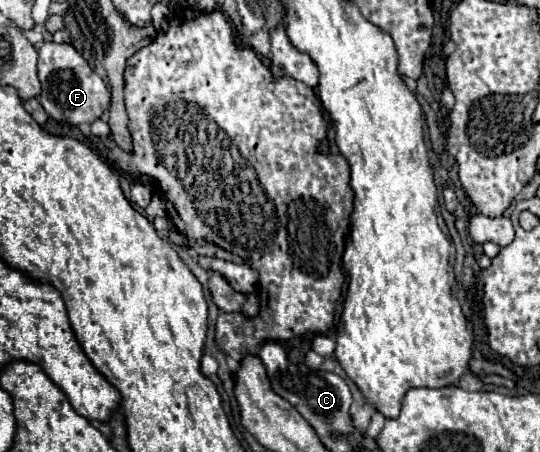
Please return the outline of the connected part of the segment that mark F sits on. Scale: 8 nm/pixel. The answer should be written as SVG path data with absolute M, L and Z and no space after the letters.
M43 42L39 48L39 80L43 86L41 104L45 112L57 122L69 122L73 126L93 124L109 110L111 92L107 90L101 76L91 70L87 60L71 44Z

